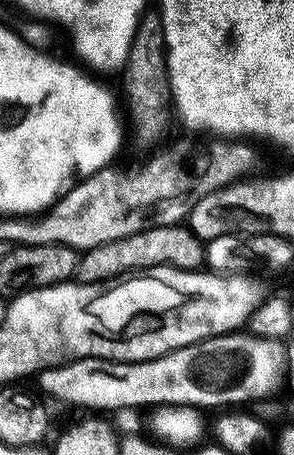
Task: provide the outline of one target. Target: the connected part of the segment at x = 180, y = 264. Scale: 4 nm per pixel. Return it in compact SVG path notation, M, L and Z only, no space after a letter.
M159 224L156 228L145 226L140 232L93 246L86 254L80 255L74 279L81 284L99 286L128 274L158 269L155 268L158 264L168 264L166 267L171 270L202 269L205 264L204 241L199 240L190 227L184 225L183 228L179 224Z

